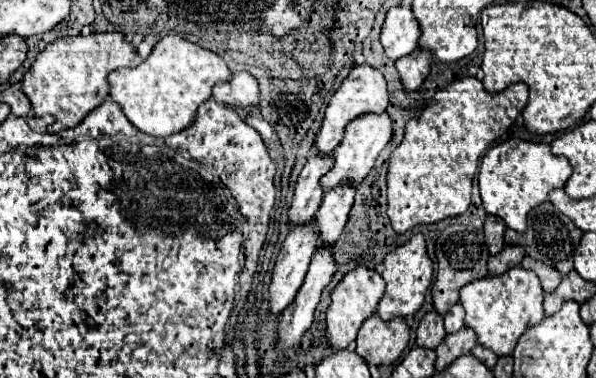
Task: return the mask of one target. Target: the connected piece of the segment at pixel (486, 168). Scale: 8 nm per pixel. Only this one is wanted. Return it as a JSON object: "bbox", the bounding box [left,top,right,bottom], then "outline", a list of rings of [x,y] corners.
{"bbox":[479,139,571,233],"outline":[[[511,139],[499,143],[487,151],[479,169],[479,189],[483,207],[489,215],[501,217],[507,227],[523,233],[527,231],[527,213],[545,203],[549,193],[557,187],[563,187],[571,175],[571,165],[565,157],[551,153],[545,143],[529,143]]]}

